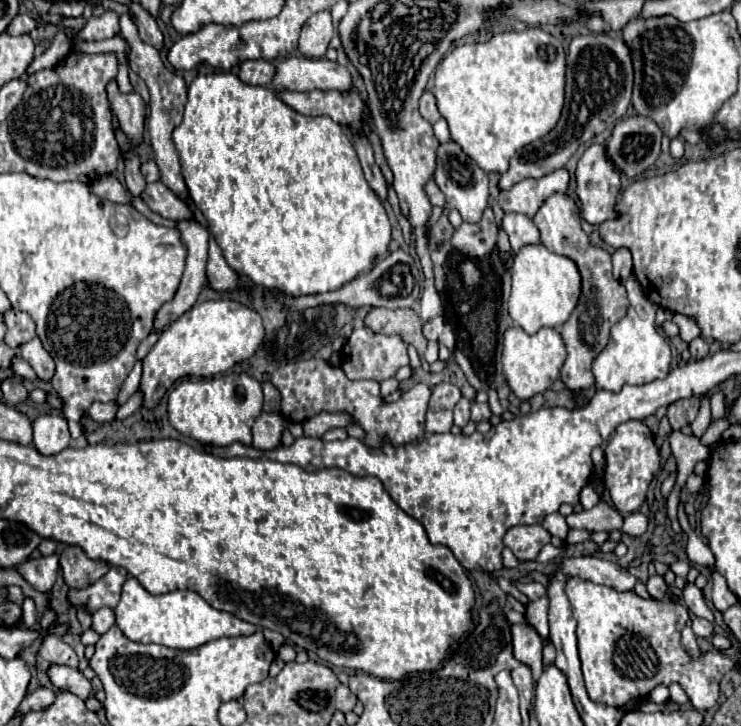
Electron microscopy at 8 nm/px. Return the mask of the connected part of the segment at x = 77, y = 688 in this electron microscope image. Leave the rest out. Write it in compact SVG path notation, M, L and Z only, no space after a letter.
M54 665L54 667L50 667L48 675L50 675L54 687L58 687L62 691L70 691L84 701L94 693L90 687L90 681L78 669L72 669L66 665Z

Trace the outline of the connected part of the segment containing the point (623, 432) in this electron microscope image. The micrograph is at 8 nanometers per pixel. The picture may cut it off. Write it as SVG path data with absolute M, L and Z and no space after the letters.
M642 421L620 423L608 441L604 453L606 459L604 485L608 487L616 509L624 509L624 511L630 511L630 513L638 511L640 505L646 499L646 491L648 491L652 477L660 467L658 449L654 445L650 429Z

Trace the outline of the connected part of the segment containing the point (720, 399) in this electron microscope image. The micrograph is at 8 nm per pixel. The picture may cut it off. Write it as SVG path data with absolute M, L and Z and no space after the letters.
M714 391L710 401L712 401L712 419L720 419L724 415L724 391Z

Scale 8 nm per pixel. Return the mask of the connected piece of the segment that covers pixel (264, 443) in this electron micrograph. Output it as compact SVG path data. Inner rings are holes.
M260 413L252 425L252 445L256 449L274 449L288 423L276 413Z

